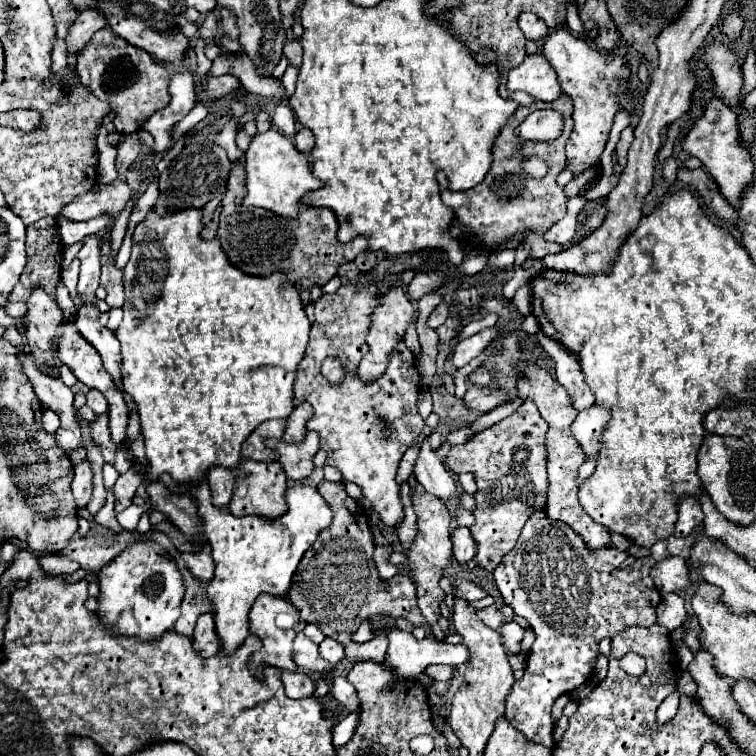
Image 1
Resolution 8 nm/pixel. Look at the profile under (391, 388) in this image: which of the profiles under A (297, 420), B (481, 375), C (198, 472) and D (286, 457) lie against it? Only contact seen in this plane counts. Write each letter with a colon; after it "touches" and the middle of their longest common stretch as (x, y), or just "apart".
A: touches (312, 410)
B: apart
C: touches (299, 363)
D: touches (319, 436)

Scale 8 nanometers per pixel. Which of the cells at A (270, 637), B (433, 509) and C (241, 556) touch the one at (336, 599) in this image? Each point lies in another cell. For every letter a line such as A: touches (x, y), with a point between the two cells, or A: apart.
A: touches (297, 611)
B: touches (416, 599)
C: touches (315, 540)

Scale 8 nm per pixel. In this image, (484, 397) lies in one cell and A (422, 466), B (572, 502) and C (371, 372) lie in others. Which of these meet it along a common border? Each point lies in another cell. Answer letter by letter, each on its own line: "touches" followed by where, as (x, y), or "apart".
A: apart
B: touches (495, 408)
C: apart

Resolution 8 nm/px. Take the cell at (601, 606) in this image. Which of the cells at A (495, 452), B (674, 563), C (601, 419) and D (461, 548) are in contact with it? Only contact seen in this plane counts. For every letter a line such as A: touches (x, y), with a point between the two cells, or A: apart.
A: touches (517, 538)
B: touches (653, 580)
C: apart
D: apart

